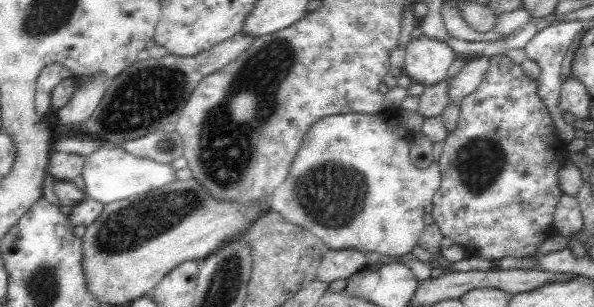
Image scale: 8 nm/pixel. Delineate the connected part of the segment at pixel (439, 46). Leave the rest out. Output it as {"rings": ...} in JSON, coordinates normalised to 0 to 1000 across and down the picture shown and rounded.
{"rings":[[[709,107],[685,140],[682,163],[678,228],[695,267],[719,280],[754,257],[753,235],[768,189],[768,169],[749,127]]]}

